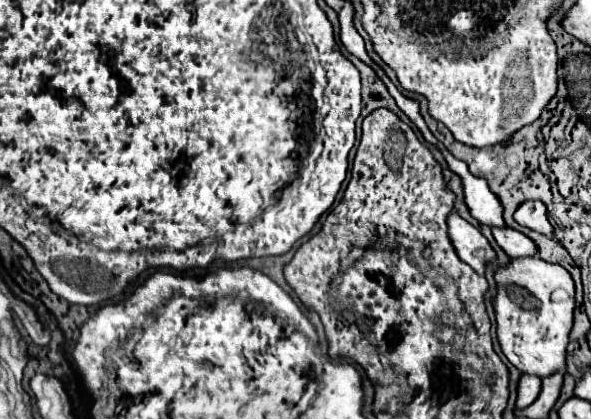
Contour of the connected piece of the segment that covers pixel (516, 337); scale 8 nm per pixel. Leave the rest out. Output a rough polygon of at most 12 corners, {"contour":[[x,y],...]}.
{"contour":[[541,258],[495,272],[497,336],[523,374],[565,374],[571,274]]}

